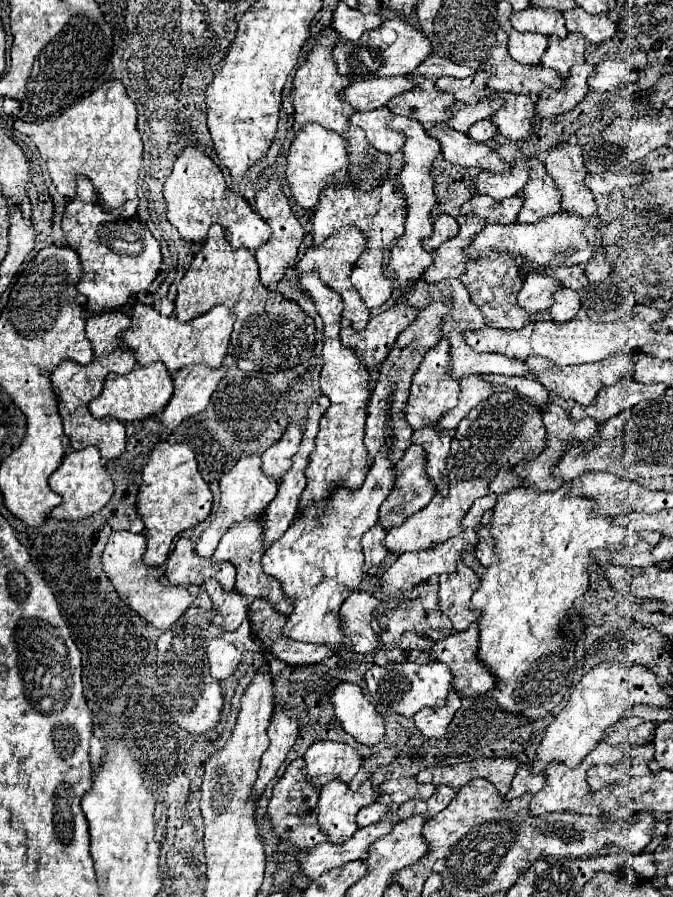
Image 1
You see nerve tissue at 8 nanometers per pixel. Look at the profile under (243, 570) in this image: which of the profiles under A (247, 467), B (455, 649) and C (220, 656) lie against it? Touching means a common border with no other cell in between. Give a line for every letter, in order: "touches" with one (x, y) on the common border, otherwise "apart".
A: touches (229, 528)
B: apart
C: apart

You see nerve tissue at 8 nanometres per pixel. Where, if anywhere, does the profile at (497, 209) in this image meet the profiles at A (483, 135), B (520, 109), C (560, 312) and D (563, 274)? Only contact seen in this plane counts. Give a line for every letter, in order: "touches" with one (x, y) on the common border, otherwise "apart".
A: apart
B: apart
C: apart
D: apart

